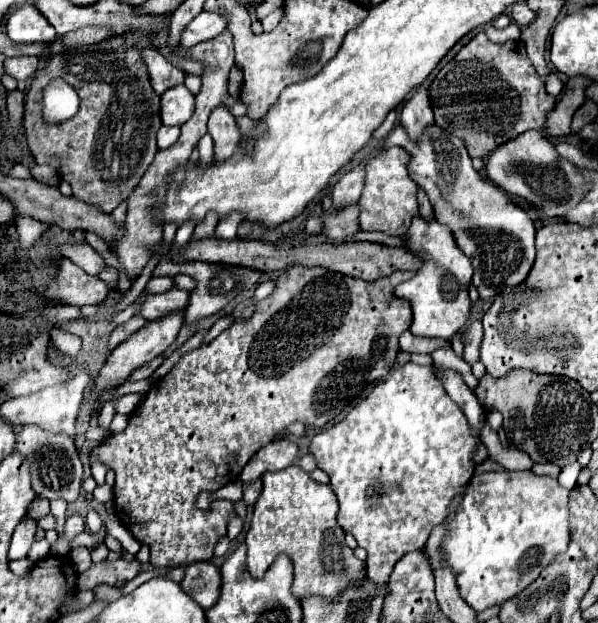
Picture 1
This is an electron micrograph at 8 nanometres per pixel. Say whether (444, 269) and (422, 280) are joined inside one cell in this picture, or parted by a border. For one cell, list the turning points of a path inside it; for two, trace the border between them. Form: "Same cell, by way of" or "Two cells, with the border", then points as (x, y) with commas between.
Same cell, by way of (432, 275)

